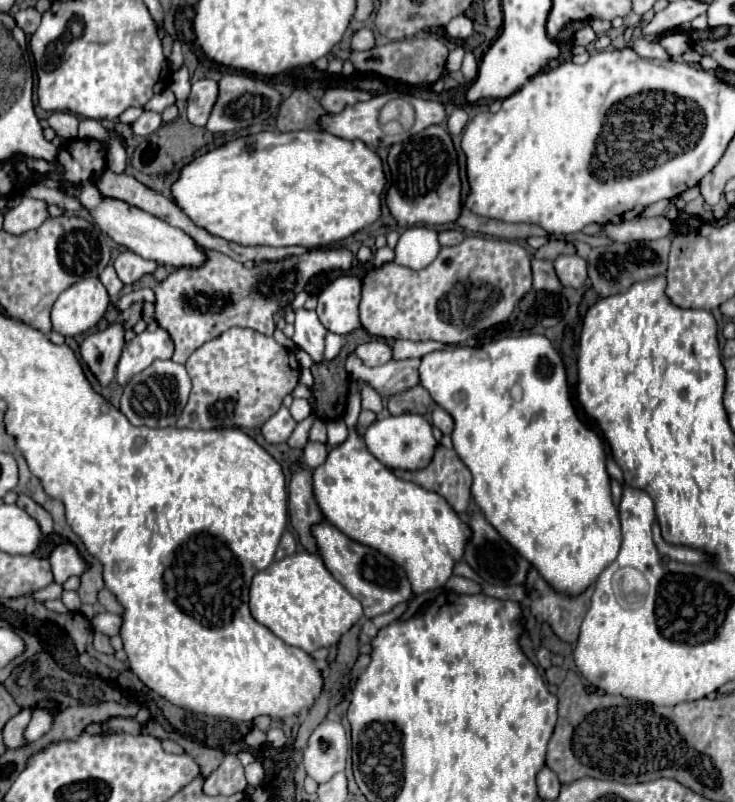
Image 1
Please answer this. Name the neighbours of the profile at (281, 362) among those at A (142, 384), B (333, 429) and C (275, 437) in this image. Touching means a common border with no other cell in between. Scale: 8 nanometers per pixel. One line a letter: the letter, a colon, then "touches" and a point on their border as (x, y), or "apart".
A: touches (188, 396)
B: apart
C: touches (270, 416)

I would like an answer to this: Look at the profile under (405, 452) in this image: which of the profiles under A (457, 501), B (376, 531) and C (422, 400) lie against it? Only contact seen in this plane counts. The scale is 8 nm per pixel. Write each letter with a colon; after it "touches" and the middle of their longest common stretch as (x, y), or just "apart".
A: touches (418, 468)
B: touches (374, 455)
C: touches (407, 413)

